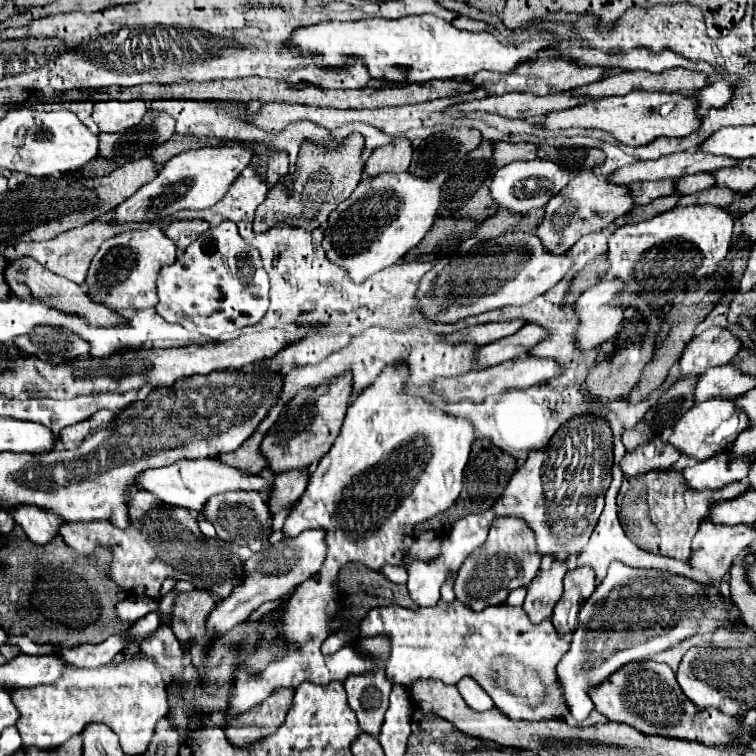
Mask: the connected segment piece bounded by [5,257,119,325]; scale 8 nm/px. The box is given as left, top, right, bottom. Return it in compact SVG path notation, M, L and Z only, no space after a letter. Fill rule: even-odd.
M21 257L17 261L11 261L5 269L5 281L7 285L11 287L11 293L13 295L23 295L25 299L41 299L49 305L57 305L61 311L75 311L79 313L81 317L85 317L87 321L91 323L97 323L97 325L111 325L111 323L117 323L119 317L115 311L109 311L109 307L105 307L103 303L93 303L93 299L89 299L81 287L77 283L69 283L69 279L61 279L57 275L53 275L51 271L45 271L45 267L41 267L41 263L37 263L35 259L29 259L29 257Z

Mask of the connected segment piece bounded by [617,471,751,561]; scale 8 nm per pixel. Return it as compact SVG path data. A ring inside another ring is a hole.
M649 471L645 475L623 479L623 487L617 497L619 519L625 535L641 549L687 561L691 555L691 539L697 533L699 523L705 519L709 507L713 507L713 503L731 501L749 489L749 483L733 481L721 487L721 491L689 491L689 487L685 487L685 479L681 479L681 471ZM645 515L653 523L649 527L655 527L657 531L639 531L639 527L645 527L641 525Z

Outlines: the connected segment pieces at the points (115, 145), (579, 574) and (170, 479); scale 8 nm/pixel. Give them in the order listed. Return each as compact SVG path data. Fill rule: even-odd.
M149 109L143 121L123 133L99 133L99 155L117 165L147 157L153 147L165 143L173 135L175 119L163 111Z
M577 567L567 571L563 579L565 591L553 609L553 623L561 635L567 635L567 615L575 605L583 605L595 591L595 571L591 567Z
M181 459L169 467L161 467L161 469L149 469L145 473L139 475L137 481L139 489L145 489L153 495L157 495L163 503L171 503L177 507L185 507L189 511L193 511L197 515L199 527L203 531L205 537L213 537L215 535L215 527L205 519L203 511L205 511L205 503L219 493L227 493L227 491L257 491L257 493L265 493L267 497L271 497L273 487L267 479L253 475L253 473L245 473L241 469L235 469L227 463L221 463L217 459L197 459L197 461L187 461Z

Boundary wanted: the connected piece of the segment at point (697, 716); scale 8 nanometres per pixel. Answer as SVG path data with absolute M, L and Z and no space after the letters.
M631 661L609 675L609 679L605 679L603 683L589 687L587 693L595 705L595 711L603 713L607 721L631 725L643 735L689 739L711 747L733 749L737 753L745 753L755 735L755 731L747 723L743 723L743 715L725 715L711 707L693 707L693 703L689 703L689 699L681 691L675 673L665 663Z

